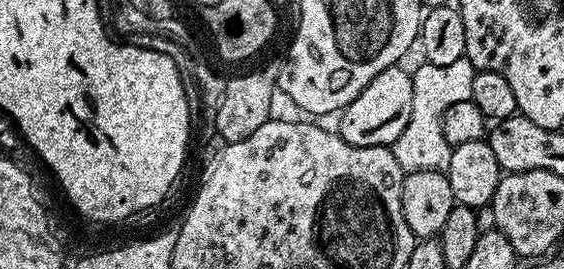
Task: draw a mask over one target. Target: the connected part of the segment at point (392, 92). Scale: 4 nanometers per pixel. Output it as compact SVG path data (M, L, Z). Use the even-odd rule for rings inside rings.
M403 66L381 70L381 74L377 74L365 90L361 90L359 97L342 109L337 131L343 140L353 146L394 145L395 140L401 138L401 130L409 126L409 114L413 114L411 78L412 73L406 72Z

